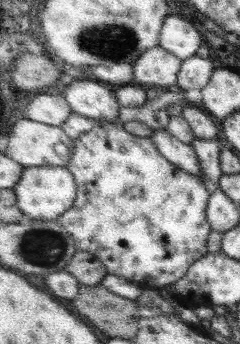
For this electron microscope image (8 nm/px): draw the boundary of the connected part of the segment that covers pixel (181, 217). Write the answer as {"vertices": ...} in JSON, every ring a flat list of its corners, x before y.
{"vertices":[[106,123,76,139,68,171,76,177,76,203,58,221,76,241,78,251,94,253,108,267,110,275,136,281,140,287,166,289,178,285,188,269,208,253,210,223,206,219,210,189,198,177,174,167,154,145,152,137,138,137,124,125]]}

